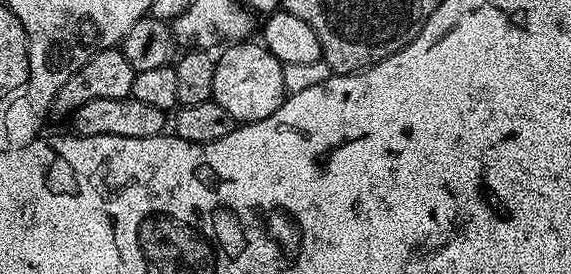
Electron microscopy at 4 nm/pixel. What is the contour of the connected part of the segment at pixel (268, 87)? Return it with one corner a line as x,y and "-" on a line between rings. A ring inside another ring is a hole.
243,40
225,47
226,50
216,58
216,76
212,79
212,99
220,108
225,108
228,116
232,116
235,123
245,124
264,120
280,108
280,104
287,98
284,88
284,72
282,62
272,56
266,47
258,40

